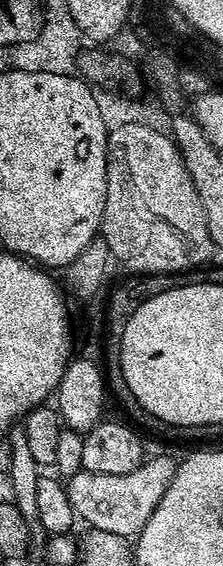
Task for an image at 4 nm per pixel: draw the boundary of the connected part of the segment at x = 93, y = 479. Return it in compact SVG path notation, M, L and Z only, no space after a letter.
M160 455L157 459L145 458L138 469L130 473L90 473L81 469L67 480L70 505L74 505L77 516L89 524L89 528L106 533L136 537L141 529L150 521L154 509L162 501L166 489L176 476L177 460L167 459Z

